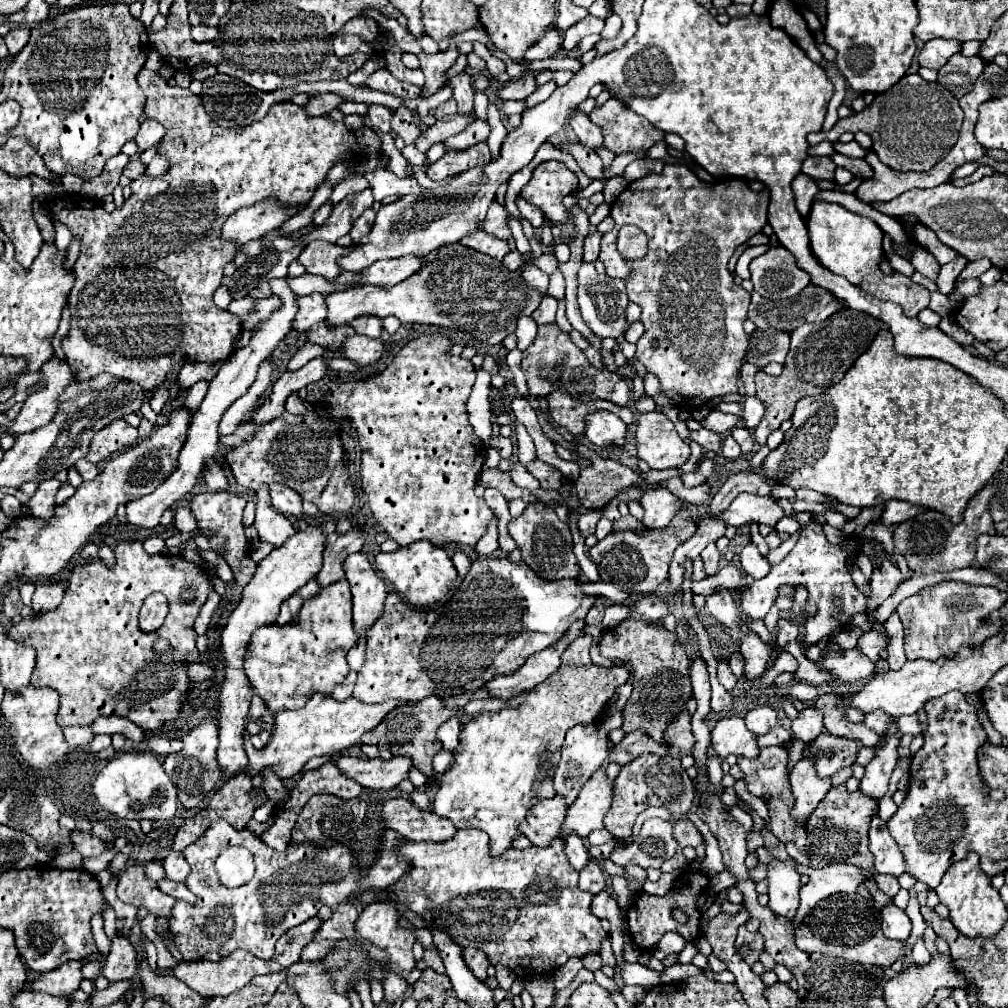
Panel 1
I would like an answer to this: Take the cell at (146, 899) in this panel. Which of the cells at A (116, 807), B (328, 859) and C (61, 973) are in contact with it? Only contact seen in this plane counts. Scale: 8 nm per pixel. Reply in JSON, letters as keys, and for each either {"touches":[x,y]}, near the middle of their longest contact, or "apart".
{"A":"apart","B":{"touches":[172,910]},"C":"apart"}

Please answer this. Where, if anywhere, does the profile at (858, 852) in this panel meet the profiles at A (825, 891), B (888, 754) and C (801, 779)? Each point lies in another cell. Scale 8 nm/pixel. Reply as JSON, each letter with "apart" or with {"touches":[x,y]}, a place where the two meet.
{"A":{"touches":[860,868]},"B":{"touches":[867,795]},"C":{"touches":[817,805]}}

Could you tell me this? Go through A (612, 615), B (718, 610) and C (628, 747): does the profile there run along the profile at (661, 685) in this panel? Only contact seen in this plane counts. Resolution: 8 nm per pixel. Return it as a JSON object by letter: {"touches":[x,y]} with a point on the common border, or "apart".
{"A":{"touches":[615,625]},"B":"apart","C":{"touches":[648,735]}}

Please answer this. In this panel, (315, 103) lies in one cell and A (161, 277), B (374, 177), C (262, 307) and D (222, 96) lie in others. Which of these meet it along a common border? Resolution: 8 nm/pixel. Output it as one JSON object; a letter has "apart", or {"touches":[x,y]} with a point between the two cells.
{"A":{"touches":[313,115]},"B":"apart","C":"apart","D":{"touches":[329,92]}}

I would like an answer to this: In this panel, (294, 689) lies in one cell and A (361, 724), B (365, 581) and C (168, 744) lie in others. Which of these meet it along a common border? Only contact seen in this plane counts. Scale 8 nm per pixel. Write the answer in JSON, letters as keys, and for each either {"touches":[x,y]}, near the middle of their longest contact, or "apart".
{"A":{"touches":[304,704]},"B":{"touches":[351,607]},"C":"apart"}

